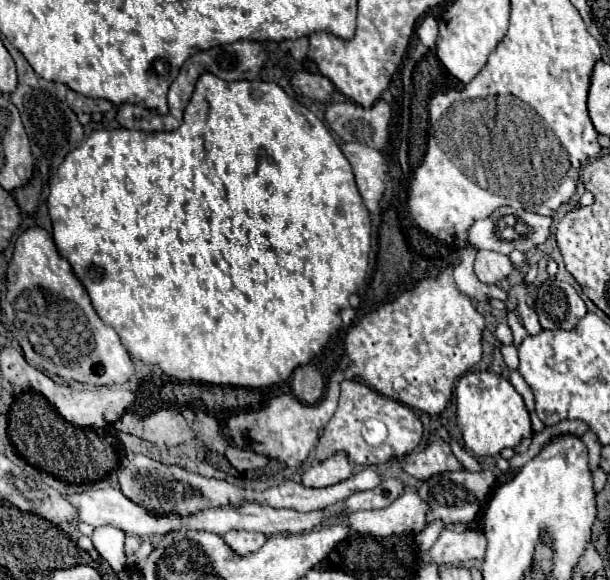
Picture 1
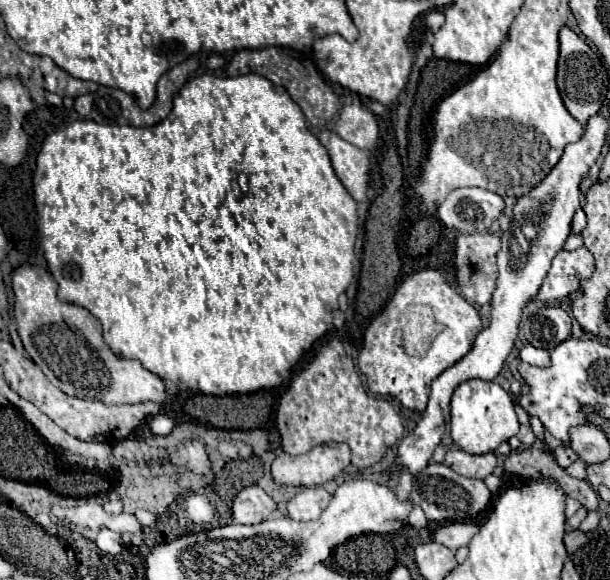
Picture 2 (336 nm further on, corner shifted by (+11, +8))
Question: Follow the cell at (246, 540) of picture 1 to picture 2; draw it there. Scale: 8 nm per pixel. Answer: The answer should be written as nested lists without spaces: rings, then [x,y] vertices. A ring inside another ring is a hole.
[[[257,484],[243,488],[233,502],[233,520],[239,524],[259,524],[277,510],[273,498]]]

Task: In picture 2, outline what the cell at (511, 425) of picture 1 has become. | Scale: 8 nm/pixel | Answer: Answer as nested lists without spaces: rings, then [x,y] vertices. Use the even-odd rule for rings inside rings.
[[[467,380],[451,398],[451,438],[467,454],[495,452],[501,442],[507,442],[519,432],[519,422],[511,396],[495,382]]]

